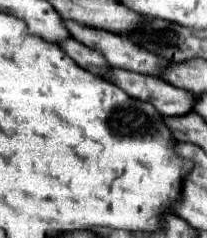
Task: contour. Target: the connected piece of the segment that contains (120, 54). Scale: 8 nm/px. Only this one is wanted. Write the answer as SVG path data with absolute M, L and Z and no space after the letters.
M63 21L69 35L81 41L83 45L101 51L111 67L121 67L127 71L137 71L145 75L159 75L159 69L167 65L163 57L155 57L153 53L137 47L129 37L117 35L105 29L81 25L77 21Z

